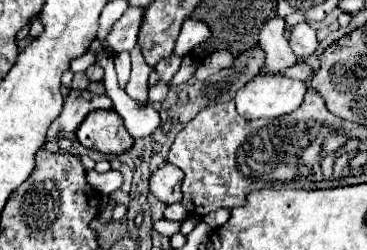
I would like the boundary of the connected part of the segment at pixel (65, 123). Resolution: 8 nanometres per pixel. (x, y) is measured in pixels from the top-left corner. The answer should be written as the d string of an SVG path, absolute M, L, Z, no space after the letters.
M72 90L66 98L64 98L64 110L62 114L52 122L50 130L48 130L48 140L56 140L58 136L68 136L74 134L78 130L78 126L82 124L82 120L92 112L92 110L100 110L113 108L112 100L108 100L108 96L104 94L94 94L90 90L84 92L76 92Z

